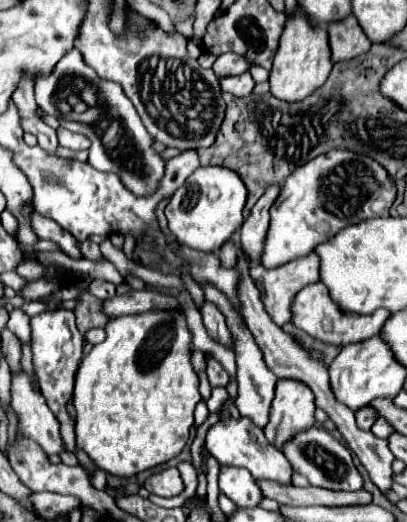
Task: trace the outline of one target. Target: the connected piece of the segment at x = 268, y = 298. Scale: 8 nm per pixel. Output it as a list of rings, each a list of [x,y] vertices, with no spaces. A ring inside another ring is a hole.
[[[316,253],[308,257],[300,257],[276,269],[264,269],[262,265],[252,265],[250,273],[254,283],[260,289],[260,297],[264,301],[264,309],[268,309],[272,321],[276,325],[284,325],[290,321],[290,303],[294,295],[320,279],[318,275],[320,259]]]

